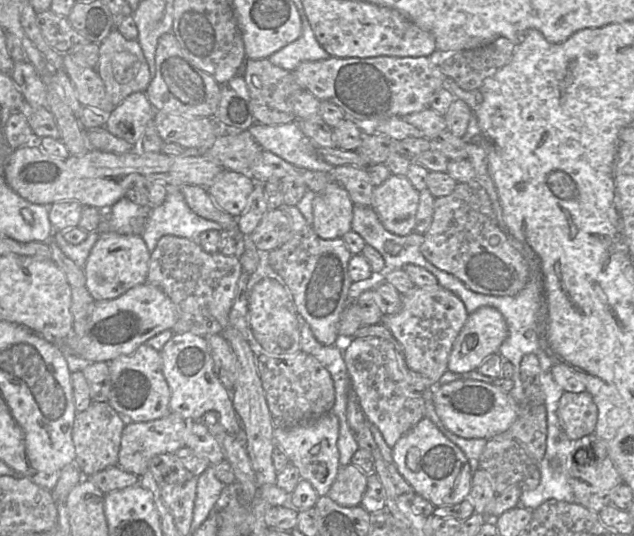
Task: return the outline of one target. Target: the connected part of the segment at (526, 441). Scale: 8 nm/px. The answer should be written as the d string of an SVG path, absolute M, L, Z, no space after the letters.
M534 354L525 355L519 364L519 377L524 386L524 399L518 403L518 416L512 426L490 440L484 447L478 461L478 470L491 482L497 495L486 506L482 515L498 517L507 510L519 506L521 493L519 484L534 471L540 471L540 465L546 454L548 434L545 394L539 384L542 372L539 359Z

